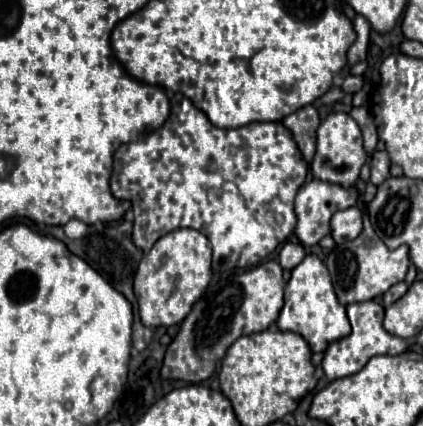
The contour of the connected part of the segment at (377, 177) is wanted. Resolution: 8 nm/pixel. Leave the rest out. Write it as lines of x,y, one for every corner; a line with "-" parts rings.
374,152
370,182
372,184
382,184
388,176
390,176
390,158
388,158
388,154
386,152

